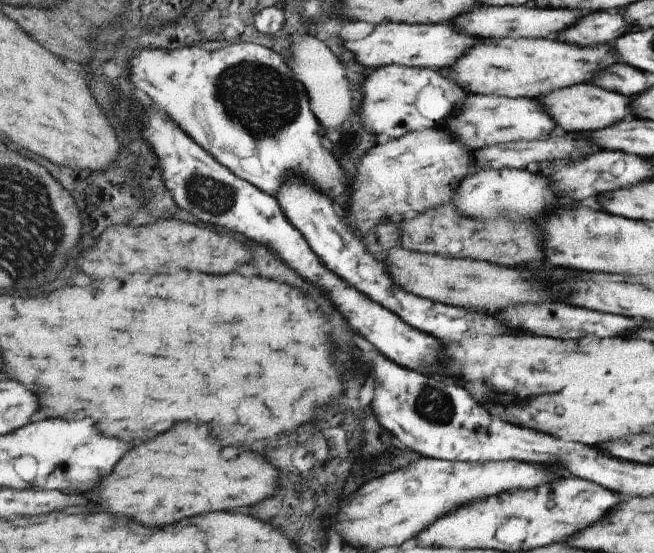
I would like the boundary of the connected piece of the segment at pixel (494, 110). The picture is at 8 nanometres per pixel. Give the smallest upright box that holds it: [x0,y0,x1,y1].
[443,96,555,151]

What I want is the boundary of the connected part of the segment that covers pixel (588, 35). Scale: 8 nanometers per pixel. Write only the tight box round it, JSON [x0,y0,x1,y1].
[555,12,631,47]

